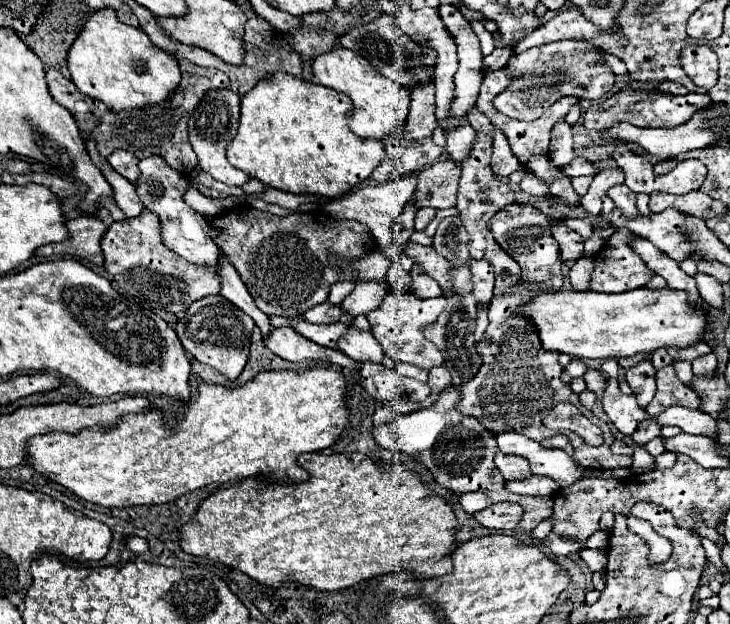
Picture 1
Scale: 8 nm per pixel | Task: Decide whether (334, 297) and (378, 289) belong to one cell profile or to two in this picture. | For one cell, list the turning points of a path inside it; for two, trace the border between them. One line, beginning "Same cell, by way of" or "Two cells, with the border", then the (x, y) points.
Two cells, with the border (342, 304), (342, 302), (345, 300), (345, 297), (348, 297), (355, 290), (356, 281)

